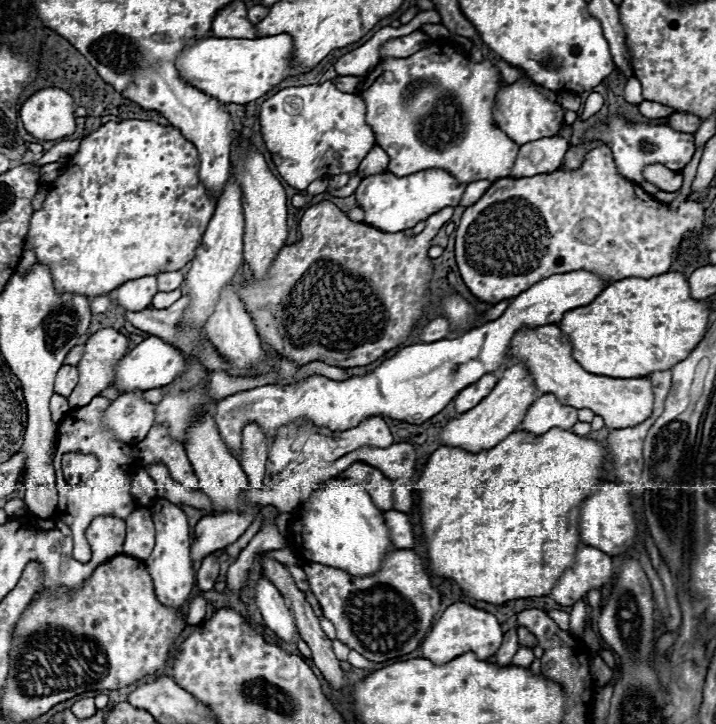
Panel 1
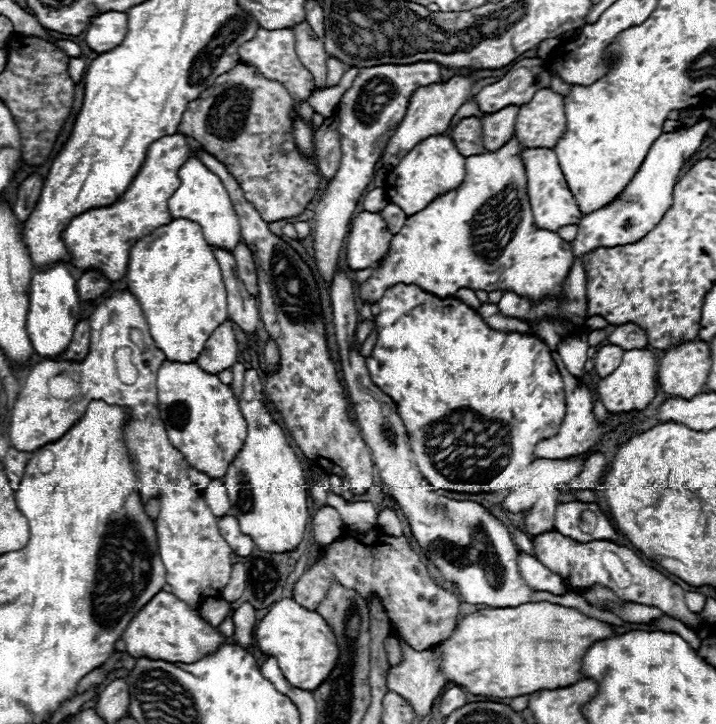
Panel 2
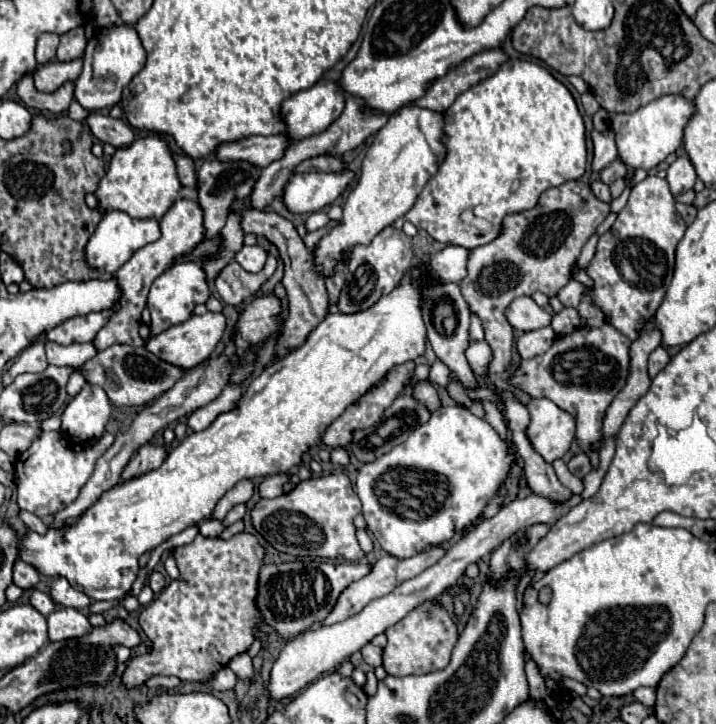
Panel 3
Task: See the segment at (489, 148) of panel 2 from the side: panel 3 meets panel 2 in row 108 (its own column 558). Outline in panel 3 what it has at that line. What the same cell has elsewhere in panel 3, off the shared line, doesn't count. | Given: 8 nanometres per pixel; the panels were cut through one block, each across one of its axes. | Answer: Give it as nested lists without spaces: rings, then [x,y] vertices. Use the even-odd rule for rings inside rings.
[[[534,492],[528,494],[526,498],[516,498],[516,500],[508,502],[506,506],[502,506],[494,518],[482,520],[468,536],[464,536],[460,542],[456,542],[440,562],[430,566],[430,570],[424,570],[418,578],[404,582],[388,596],[382,596],[382,598],[370,602],[354,618],[348,618],[348,620],[332,624],[332,626],[320,626],[318,630],[308,630],[306,634],[300,634],[296,638],[288,640],[270,670],[270,680],[268,680],[270,700],[280,700],[280,698],[292,696],[298,690],[302,690],[304,686],[308,686],[310,682],[314,682],[324,672],[332,672],[342,660],[350,658],[356,650],[360,650],[364,644],[368,644],[376,634],[382,634],[388,626],[402,620],[410,610],[414,610],[422,602],[430,602],[430,600],[438,598],[442,594],[442,590],[446,590],[446,586],[452,586],[454,582],[458,582],[458,578],[464,574],[468,564],[478,562],[484,554],[490,554],[494,548],[498,548],[506,538],[510,538],[520,528],[540,524],[540,522],[552,526],[560,516],[564,516],[570,508],[574,508],[580,502],[582,502],[582,496],[578,496],[578,494],[572,494],[564,502],[552,502],[552,500],[538,496]]]

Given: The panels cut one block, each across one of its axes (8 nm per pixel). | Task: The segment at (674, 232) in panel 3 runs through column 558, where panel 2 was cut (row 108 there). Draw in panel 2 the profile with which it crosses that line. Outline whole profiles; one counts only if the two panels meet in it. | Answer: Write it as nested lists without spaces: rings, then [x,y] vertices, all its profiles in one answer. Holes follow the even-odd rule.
[[[258,28],[256,36],[238,48],[242,64],[254,66],[264,78],[278,80],[284,84],[284,88],[288,90],[288,94],[292,98],[292,120],[298,118],[300,102],[308,100],[308,96],[314,92],[314,78],[312,78],[310,70],[304,68],[304,64],[298,60],[294,44],[296,44],[296,40],[294,40],[294,32],[290,28],[280,28],[280,30]]]

